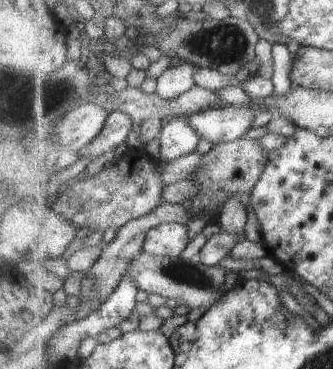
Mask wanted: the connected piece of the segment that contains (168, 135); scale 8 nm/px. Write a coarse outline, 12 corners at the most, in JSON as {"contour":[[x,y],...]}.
{"contour":[[182,117],[161,129],[160,158],[173,162],[193,154],[199,132]]}

